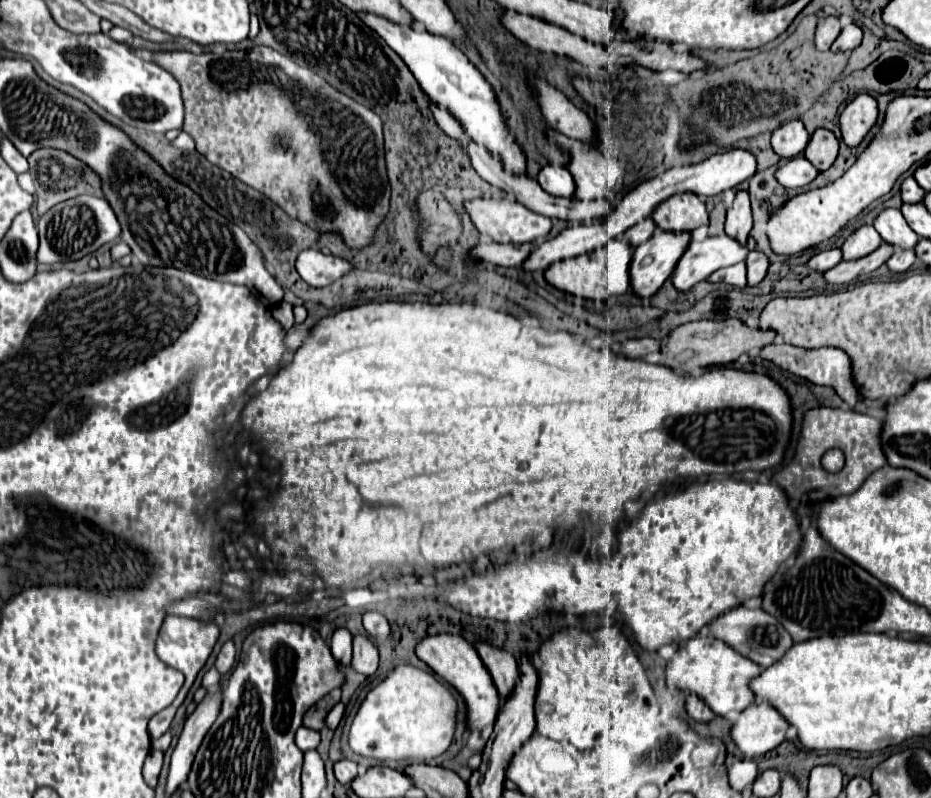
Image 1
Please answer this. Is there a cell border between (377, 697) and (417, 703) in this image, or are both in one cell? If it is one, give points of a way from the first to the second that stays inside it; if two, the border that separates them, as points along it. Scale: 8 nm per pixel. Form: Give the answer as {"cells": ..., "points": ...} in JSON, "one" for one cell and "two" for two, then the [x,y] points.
{"cells":"one","points":[[398,697]]}

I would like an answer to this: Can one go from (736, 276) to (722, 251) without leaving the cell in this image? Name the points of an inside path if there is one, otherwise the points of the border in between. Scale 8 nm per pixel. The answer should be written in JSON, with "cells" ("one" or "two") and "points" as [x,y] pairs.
{"cells":"two","points":[[707,281],[708,276],[710,276],[712,272],[718,271],[720,270],[720,268],[727,268],[728,266],[733,266],[738,262],[745,261]]}

